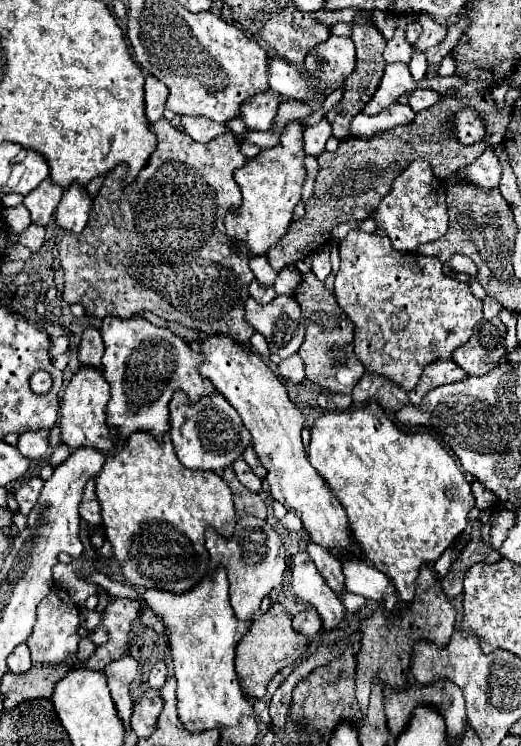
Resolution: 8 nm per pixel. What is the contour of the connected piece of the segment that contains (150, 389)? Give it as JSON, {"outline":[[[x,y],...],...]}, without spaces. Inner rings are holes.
{"outline":[[[106,315],[100,331],[106,347],[102,355],[102,375],[110,385],[110,403],[106,407],[108,427],[116,429],[120,441],[126,441],[136,431],[150,433],[156,441],[162,441],[162,435],[170,431],[168,403],[176,389],[182,389],[190,403],[214,395],[214,385],[198,371],[202,355],[192,351],[192,347],[170,329],[160,329],[140,315],[130,319]]]}

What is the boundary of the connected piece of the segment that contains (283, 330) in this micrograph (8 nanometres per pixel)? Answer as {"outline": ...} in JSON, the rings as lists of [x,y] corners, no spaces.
{"outline":[[[282,295],[282,297],[276,297],[274,301],[270,301],[268,305],[260,305],[252,297],[246,301],[246,321],[254,327],[256,333],[264,335],[270,353],[276,353],[280,359],[294,355],[304,341],[304,327],[300,325],[298,319],[300,319],[300,307],[296,305],[294,297]]]}

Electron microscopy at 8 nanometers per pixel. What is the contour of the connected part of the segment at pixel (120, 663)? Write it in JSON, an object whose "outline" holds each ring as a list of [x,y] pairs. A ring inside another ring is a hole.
{"outline":[[[124,655],[122,659],[110,663],[104,671],[108,675],[108,687],[110,687],[118,717],[122,719],[124,727],[128,729],[130,715],[132,715],[132,701],[128,697],[128,685],[132,683],[132,679],[136,675],[136,659],[130,655]]]}

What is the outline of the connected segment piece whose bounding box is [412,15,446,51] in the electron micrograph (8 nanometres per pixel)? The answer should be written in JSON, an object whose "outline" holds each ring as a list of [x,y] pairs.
{"outline":[[[420,15],[420,25],[422,25],[422,35],[418,37],[418,41],[412,45],[414,51],[426,51],[432,45],[438,45],[444,37],[446,37],[446,29],[442,29],[442,25],[434,23],[430,19],[430,15]]]}

